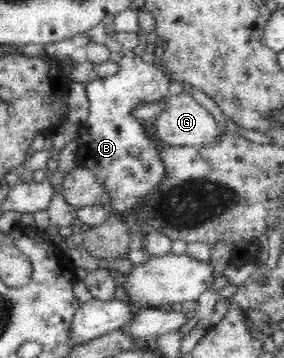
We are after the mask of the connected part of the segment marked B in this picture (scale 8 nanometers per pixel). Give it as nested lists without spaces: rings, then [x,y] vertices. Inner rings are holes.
[[[144,30],[138,33],[138,45],[124,53],[118,62],[119,71],[115,75],[85,83],[90,111],[85,123],[79,125],[77,137],[76,165],[90,169],[97,181],[104,183],[112,207],[121,216],[129,216],[130,212],[141,207],[145,195],[157,191],[167,173],[159,156],[157,142],[153,142],[155,139],[151,139],[147,130],[148,124],[131,114],[135,107],[139,107],[139,103],[155,103],[161,97],[169,95],[169,84],[173,80],[155,63],[147,63],[141,59],[149,46],[145,41],[146,35]],[[131,147],[139,147],[139,155],[131,156]]]

